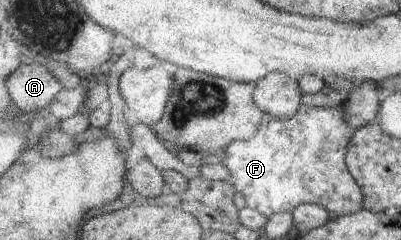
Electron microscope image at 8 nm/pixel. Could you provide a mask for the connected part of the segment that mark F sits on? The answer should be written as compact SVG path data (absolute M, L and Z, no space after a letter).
M301 105L296 116L282 120L264 114L261 128L252 140L236 142L230 146L228 156L222 156L224 163L233 174L232 184L246 200L246 206L261 212L266 218L280 213L292 213L300 205L320 205L339 217L353 215L364 209L365 195L357 179L350 172L346 155L350 141L356 132L344 120L343 107L310 107Z

